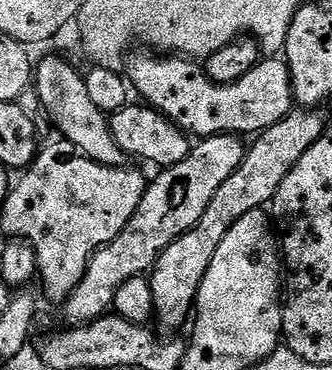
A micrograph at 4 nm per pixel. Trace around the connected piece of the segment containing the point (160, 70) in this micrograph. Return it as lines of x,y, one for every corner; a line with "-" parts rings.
140,51
136,58
133,56
127,62
126,77
131,88
141,93
145,106
157,109
159,113
169,117
179,129
196,139
205,137
217,137
220,133
233,135
259,135
264,130
274,127
285,115
293,112
294,98
292,95
292,76
287,64
280,59
262,59
242,79
238,79
229,85
214,83
204,71
203,64
189,59
183,55
157,55
152,51

